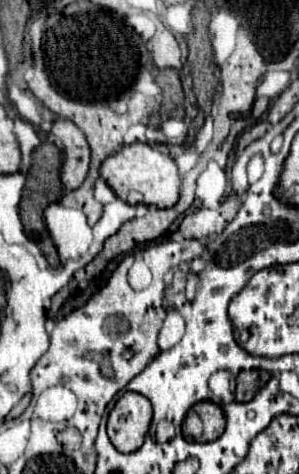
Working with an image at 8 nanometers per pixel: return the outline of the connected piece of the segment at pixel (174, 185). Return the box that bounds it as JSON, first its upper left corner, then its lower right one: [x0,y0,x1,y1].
[99,141,181,209]

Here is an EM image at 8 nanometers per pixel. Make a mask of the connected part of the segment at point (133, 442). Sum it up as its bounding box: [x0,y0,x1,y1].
[107,391,151,453]

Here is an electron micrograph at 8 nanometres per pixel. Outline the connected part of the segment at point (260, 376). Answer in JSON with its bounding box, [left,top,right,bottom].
[235,371,267,401]

